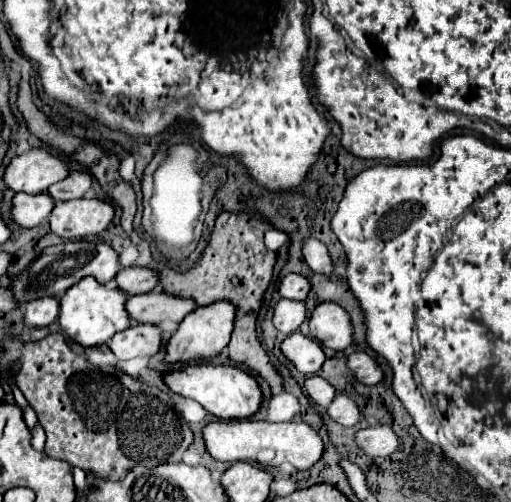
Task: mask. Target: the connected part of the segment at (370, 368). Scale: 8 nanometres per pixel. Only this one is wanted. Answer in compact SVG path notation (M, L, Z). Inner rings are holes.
M364 351L348 355L346 357L346 365L352 371L354 379L358 383L364 383L364 385L376 385L384 377L384 371L380 369L380 365L368 353L364 353Z

